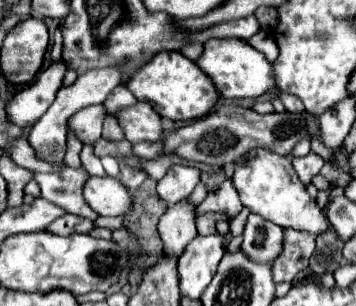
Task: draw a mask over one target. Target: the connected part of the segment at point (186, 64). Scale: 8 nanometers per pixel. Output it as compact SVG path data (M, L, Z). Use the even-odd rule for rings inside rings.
M160 50L150 62L136 70L136 74L128 80L128 90L144 102L150 102L162 118L184 122L206 116L218 100L218 92L214 84L204 76L204 72L196 66L196 62L180 56L176 50Z

